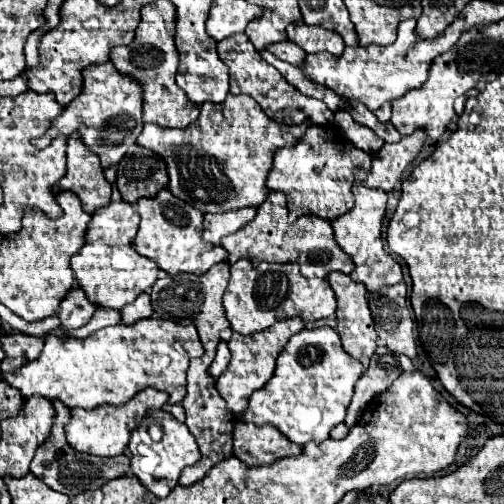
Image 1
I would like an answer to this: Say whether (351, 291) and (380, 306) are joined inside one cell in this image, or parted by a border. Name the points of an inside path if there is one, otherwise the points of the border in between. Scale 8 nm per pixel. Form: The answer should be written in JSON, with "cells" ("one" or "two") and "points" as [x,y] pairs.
{"cells":"two","points":[[368,292],[366,293],[366,297],[368,298],[369,308],[371,309],[371,314],[378,334],[379,346]]}

